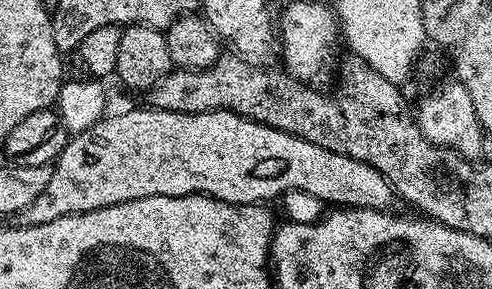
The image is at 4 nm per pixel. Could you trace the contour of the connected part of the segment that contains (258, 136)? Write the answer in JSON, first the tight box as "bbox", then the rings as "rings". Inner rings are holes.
{"bbox":[19,110,395,226],"rings":[[[129,110],[126,114],[117,114],[114,118],[105,116],[93,127],[87,128],[81,133],[74,133],[69,139],[69,143],[63,147],[52,163],[51,181],[47,188],[43,188],[41,195],[35,199],[26,210],[21,211],[19,218],[24,225],[34,226],[35,224],[47,224],[56,218],[62,218],[68,214],[82,214],[91,212],[99,208],[107,208],[115,204],[123,204],[127,200],[143,200],[143,196],[187,196],[188,194],[206,194],[212,198],[218,198],[224,202],[230,202],[236,206],[252,206],[254,204],[265,204],[274,198],[280,199],[288,190],[298,190],[299,192],[311,192],[311,196],[318,198],[320,202],[332,204],[337,208],[348,208],[359,206],[361,208],[371,208],[372,210],[389,210],[392,202],[395,201],[393,185],[383,177],[371,164],[363,160],[355,160],[346,154],[331,152],[327,148],[319,148],[319,144],[311,144],[299,136],[291,136],[282,130],[271,128],[262,122],[252,122],[249,118],[244,118],[242,114],[236,114],[230,110],[208,110],[198,114],[184,114],[183,112],[171,112],[170,110]]]}

